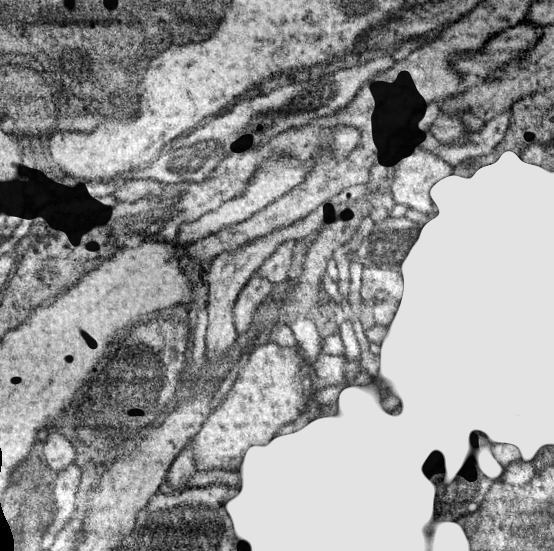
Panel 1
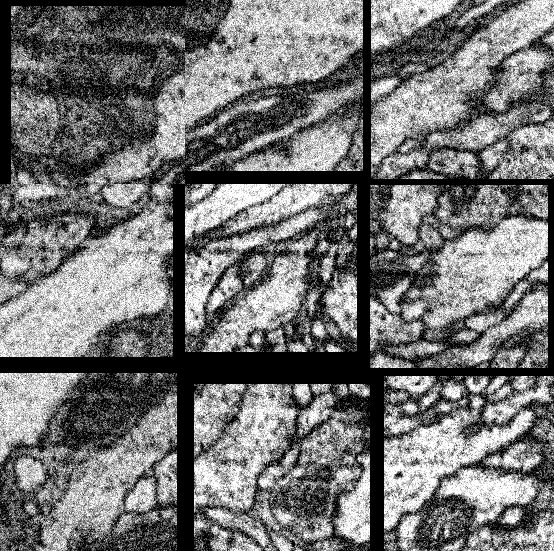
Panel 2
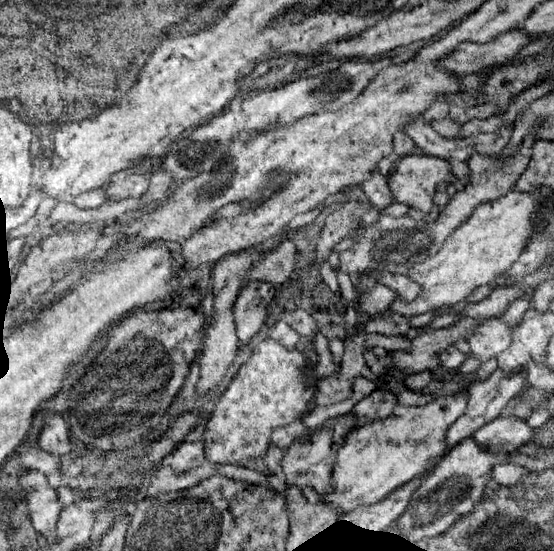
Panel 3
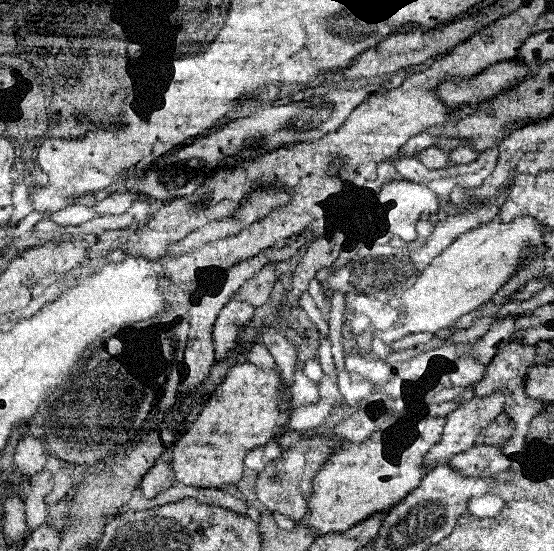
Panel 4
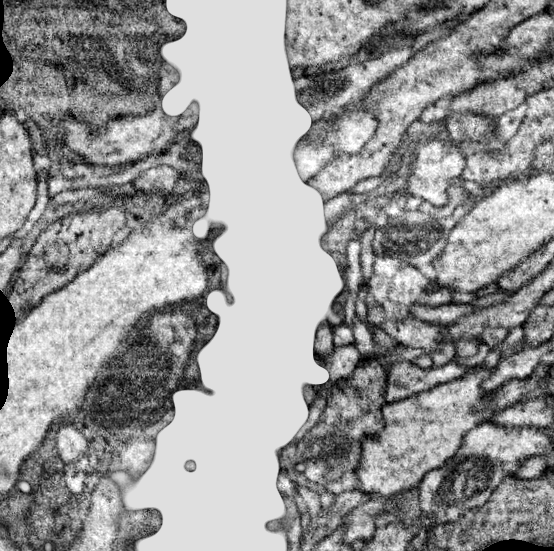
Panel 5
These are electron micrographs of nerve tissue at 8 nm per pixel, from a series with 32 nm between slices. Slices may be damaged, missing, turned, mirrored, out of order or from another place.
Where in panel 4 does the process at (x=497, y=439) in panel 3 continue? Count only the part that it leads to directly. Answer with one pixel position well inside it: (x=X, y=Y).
(x=482, y=460)

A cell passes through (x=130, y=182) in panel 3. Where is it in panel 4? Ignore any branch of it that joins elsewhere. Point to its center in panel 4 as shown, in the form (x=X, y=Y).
(x=117, y=204)

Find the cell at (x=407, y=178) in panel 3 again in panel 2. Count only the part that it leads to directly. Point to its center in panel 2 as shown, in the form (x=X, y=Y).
(x=412, y=198)

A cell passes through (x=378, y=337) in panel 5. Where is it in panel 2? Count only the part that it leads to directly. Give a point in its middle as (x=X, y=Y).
(x=359, y=388)

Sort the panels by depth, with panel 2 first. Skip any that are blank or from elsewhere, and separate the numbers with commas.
2, 5, 1, 4, 3

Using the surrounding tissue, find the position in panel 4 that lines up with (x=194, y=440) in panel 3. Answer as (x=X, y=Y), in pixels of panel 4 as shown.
(x=167, y=461)

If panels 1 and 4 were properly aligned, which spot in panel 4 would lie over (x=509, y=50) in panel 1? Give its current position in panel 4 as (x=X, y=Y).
(x=504, y=84)

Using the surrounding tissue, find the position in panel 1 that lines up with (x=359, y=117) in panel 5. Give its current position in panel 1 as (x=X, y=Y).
(x=346, y=125)

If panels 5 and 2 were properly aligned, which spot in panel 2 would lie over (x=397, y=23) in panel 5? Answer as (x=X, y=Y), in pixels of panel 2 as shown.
(x=381, y=53)

